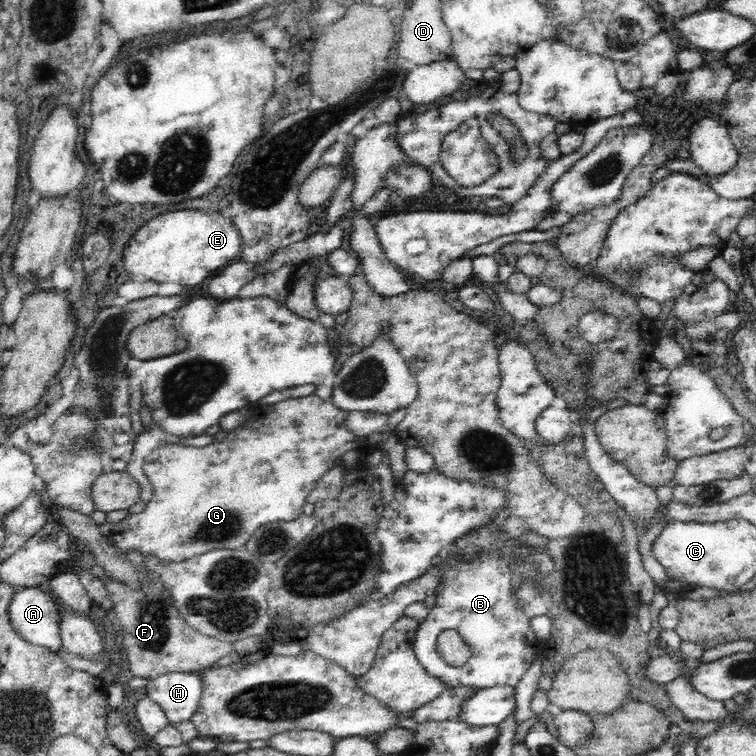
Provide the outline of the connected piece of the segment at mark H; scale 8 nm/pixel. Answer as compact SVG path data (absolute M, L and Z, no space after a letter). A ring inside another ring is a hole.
M202 671L163 674L148 682L146 690L147 696L152 697L162 707L172 725L178 722L190 722L204 692Z

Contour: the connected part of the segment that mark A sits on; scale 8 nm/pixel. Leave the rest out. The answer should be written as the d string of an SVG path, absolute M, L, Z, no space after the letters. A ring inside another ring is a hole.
M48 584L27 586L16 591L12 597L12 602L8 611L10 611L10 618L12 625L20 637L24 640L30 641L33 645L43 646L49 648L55 653L63 648L61 634L62 617L60 617L60 610L64 604L58 598L58 595L51 590Z

